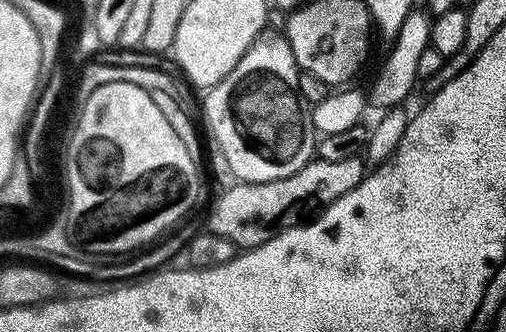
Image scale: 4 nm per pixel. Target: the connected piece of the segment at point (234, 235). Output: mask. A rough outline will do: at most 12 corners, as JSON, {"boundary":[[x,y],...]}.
{"boundary":[[307,161],[294,175],[232,183],[207,232],[237,250],[303,225],[354,191],[366,165]]}

